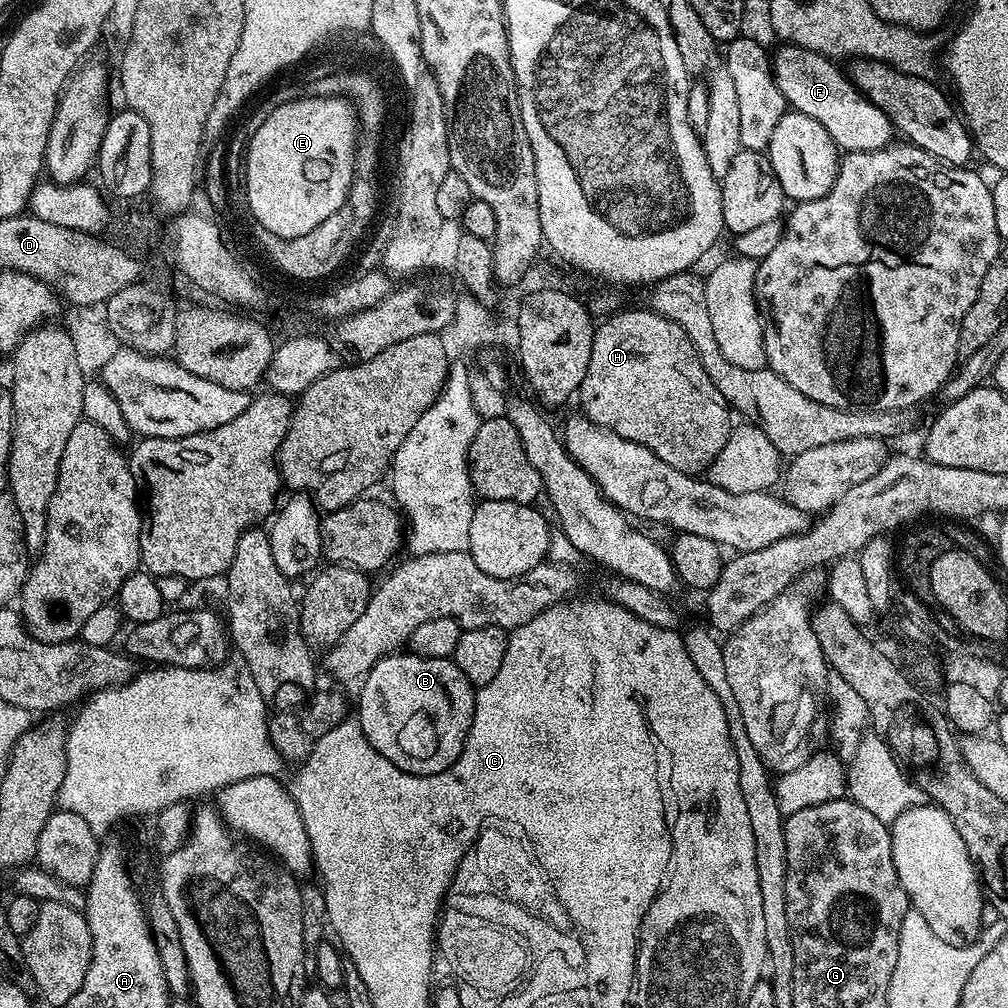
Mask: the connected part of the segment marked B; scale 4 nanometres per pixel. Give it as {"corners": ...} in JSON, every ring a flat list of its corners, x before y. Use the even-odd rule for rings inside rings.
{"corners":[[397,650,380,661,363,677,360,688,360,713,358,719,362,734,394,766,416,776,433,776,444,772,456,761,464,749,464,739,474,718,476,693,474,685,458,670,455,659,426,658,408,650]]}

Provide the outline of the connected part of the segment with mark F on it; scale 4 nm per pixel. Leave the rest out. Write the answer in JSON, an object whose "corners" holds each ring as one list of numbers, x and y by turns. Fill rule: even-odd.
{"corners":[[785,43,771,57,772,73,778,90,782,90,784,103,793,112,814,118,826,134,845,153,865,152,887,148,893,143,894,129,888,115,860,94,847,75,840,73,837,61,820,52]]}

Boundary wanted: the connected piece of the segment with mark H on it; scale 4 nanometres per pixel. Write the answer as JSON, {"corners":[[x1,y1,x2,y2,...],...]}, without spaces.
{"corners":[[651,310,643,311,617,311,596,328,590,366,586,366,586,378,582,378,578,393,579,411,598,426,646,446,658,454,666,466,695,476,707,470,714,458,718,458,722,446,726,446,734,427,733,413,726,398,722,398,714,382,710,382,710,374,706,374,690,338,666,317]]}

